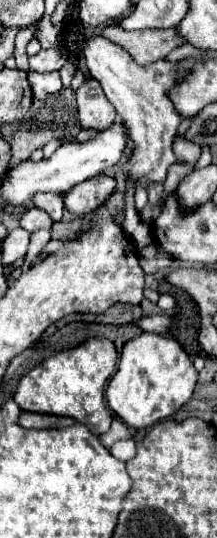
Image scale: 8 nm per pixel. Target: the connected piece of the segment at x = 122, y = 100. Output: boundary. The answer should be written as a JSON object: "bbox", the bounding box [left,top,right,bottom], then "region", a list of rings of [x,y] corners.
{"bbox":[81,35,183,189],"region":[[[93,35],[85,39],[81,45],[81,53],[85,57],[89,75],[101,83],[107,99],[123,119],[129,139],[135,143],[129,161],[123,165],[125,181],[129,181],[133,187],[141,185],[143,189],[155,183],[165,183],[167,167],[175,159],[171,145],[183,121],[183,115],[175,111],[175,105],[169,97],[171,89],[175,89],[179,83],[177,77],[179,63],[163,59],[143,67],[131,61],[131,55],[127,55],[127,51],[123,51],[117,45],[111,45],[109,39],[103,35]]]}

